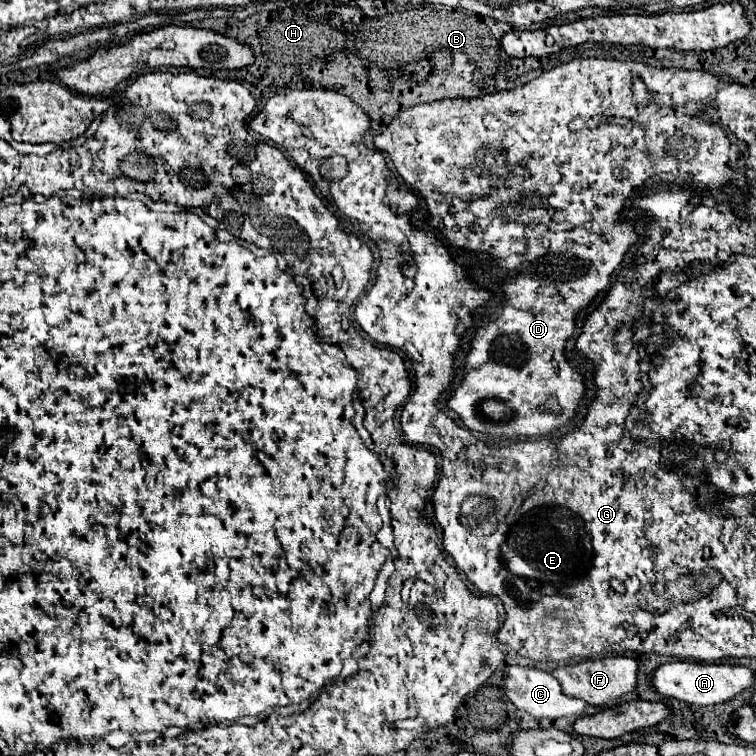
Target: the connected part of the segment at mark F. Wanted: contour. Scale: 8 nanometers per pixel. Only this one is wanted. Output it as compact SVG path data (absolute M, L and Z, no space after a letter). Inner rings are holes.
M611 655L603 659L589 659L577 665L557 667L553 675L559 679L563 691L573 697L589 701L589 705L607 705L613 699L619 699L631 693L637 687L637 661L625 655Z

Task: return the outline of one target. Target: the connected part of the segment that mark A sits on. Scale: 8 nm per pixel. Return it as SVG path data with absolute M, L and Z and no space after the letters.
M675 661L665 663L653 673L653 687L665 695L693 705L717 705L731 701L743 689L753 687L755 673L743 665L727 665L727 663L695 663L695 661Z

